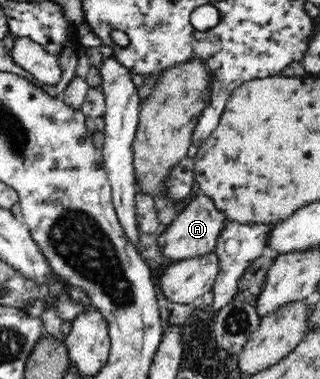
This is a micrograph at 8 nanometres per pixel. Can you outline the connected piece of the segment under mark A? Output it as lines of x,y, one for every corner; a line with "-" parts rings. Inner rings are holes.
199,192
159,236
158,248
162,249
163,257
167,257
169,263
213,253
225,224
226,213
219,211
210,197

